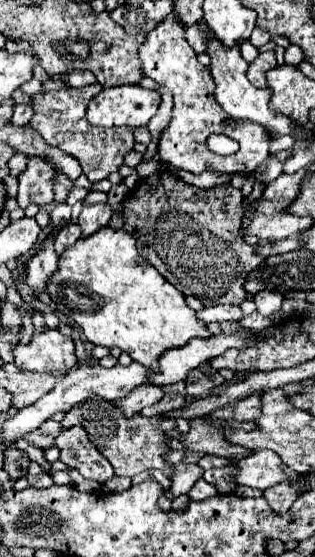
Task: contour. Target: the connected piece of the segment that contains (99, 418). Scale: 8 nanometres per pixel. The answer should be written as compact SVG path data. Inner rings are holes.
M87 399L87 401L81 401L77 407L83 413L81 427L87 431L89 441L111 463L111 467L115 469L115 475L133 477L151 467L161 469L167 477L171 475L169 465L163 459L163 453L169 447L167 445L169 437L165 435L165 431L175 427L175 419L167 419L161 415L145 417L141 413L137 413L135 417L125 417L121 413L121 409L117 405L113 405L113 401L103 401L103 399Z

